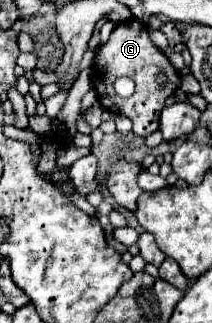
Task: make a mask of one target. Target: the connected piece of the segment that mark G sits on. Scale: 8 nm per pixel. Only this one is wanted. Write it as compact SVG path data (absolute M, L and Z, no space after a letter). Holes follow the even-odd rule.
M131 18L127 22L117 24L111 32L107 44L97 48L95 62L93 62L93 86L97 90L97 98L103 108L109 112L127 116L133 122L133 132L141 138L149 136L159 126L159 112L165 106L165 100L179 88L179 72L171 66L169 58L151 42L147 24ZM119 76L129 76L135 82L135 94L129 98L121 98L113 90L113 82ZM159 76L167 76L165 86L157 82Z

